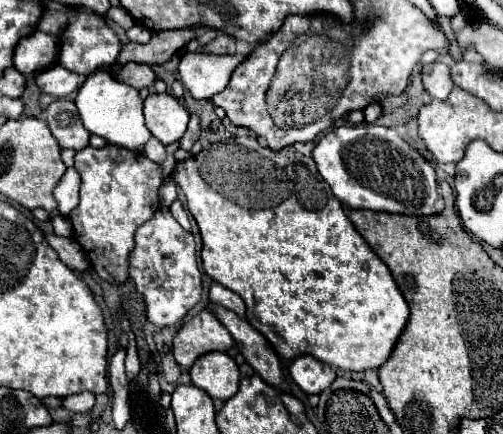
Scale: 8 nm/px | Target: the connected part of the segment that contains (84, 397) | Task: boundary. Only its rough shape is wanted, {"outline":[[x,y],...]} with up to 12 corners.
{"outline":[[92,392],[66,396],[62,406],[88,412],[94,406]]}

